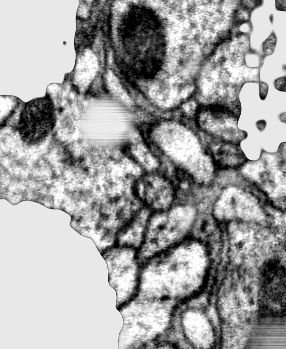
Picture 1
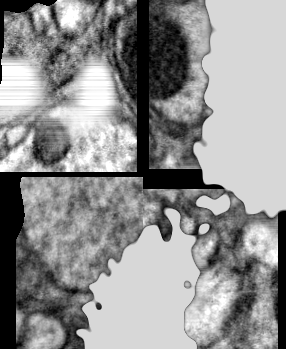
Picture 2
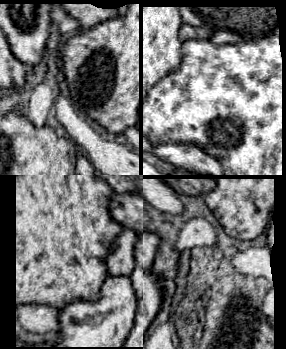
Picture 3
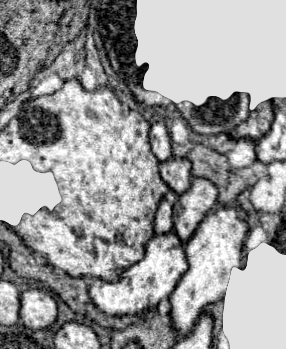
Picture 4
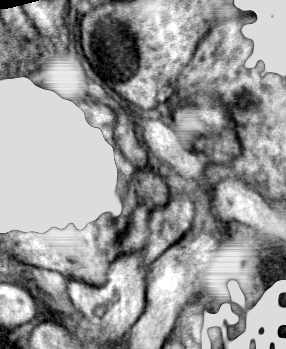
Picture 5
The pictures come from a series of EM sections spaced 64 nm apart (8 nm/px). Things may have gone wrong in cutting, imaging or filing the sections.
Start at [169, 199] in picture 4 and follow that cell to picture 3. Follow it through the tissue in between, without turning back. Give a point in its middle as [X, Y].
[120, 262]

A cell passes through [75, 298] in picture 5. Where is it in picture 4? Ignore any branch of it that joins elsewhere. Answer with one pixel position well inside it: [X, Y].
[147, 282]

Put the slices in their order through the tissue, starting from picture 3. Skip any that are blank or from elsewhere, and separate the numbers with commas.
3, 1, 5, 2, 4

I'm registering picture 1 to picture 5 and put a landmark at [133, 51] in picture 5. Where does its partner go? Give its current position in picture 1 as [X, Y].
[160, 39]

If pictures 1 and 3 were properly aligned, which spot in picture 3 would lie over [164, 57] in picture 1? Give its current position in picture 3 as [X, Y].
[115, 86]

